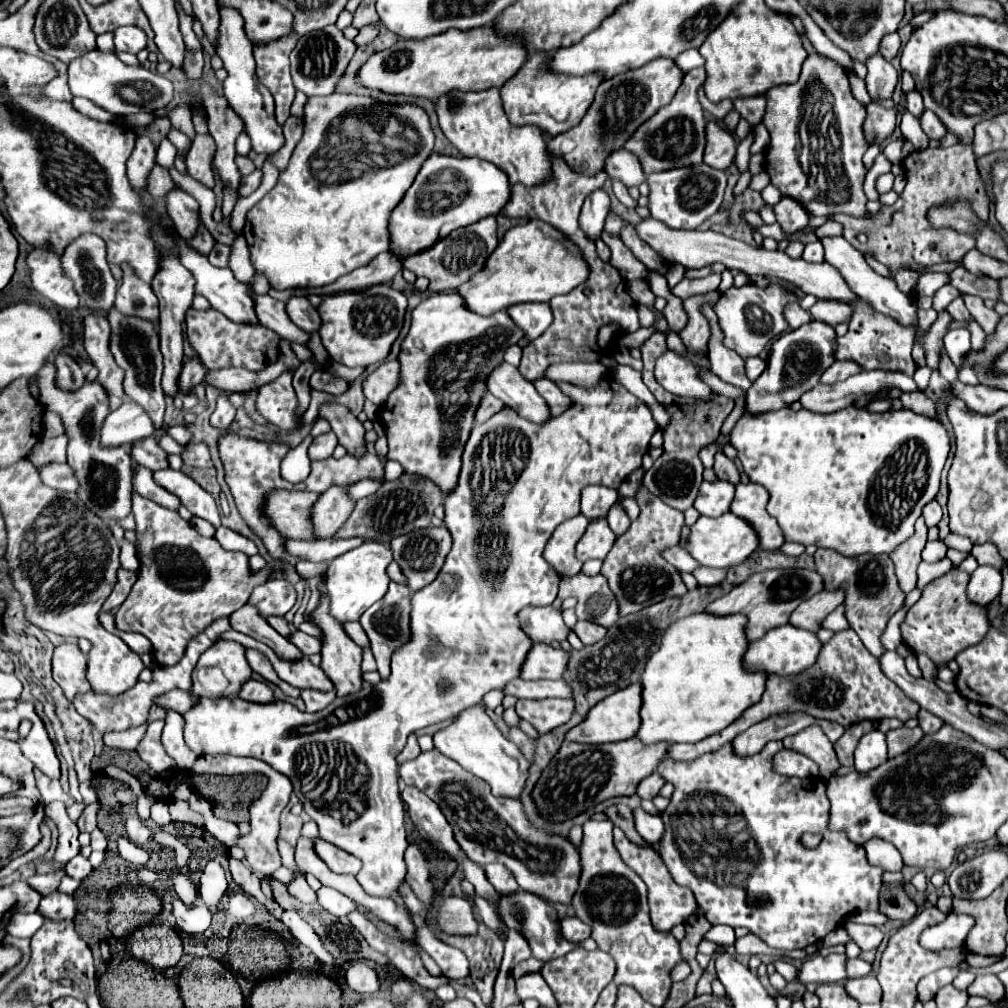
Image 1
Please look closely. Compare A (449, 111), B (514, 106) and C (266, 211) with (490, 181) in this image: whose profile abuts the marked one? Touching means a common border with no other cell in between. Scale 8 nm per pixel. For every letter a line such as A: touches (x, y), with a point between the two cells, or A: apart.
A: touches (491, 164)
B: apart
C: touches (402, 198)

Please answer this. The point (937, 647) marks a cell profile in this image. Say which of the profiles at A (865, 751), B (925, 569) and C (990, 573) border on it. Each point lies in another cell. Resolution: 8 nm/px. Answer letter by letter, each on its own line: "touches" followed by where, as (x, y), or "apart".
A: apart
B: touches (936, 578)
C: touches (970, 599)

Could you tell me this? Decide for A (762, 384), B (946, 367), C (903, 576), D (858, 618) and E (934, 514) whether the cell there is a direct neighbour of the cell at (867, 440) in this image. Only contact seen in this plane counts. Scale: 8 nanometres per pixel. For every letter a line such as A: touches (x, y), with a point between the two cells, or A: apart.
A: touches (767, 411)
B: apart
C: touches (909, 537)
D: touches (865, 553)
E: touches (924, 506)

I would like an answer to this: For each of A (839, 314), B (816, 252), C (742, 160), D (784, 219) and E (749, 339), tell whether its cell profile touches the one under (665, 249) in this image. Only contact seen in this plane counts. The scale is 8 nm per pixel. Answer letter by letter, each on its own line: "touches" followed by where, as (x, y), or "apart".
A: touches (836, 301)
B: touches (811, 262)
C: apart
D: apart
E: touches (792, 290)

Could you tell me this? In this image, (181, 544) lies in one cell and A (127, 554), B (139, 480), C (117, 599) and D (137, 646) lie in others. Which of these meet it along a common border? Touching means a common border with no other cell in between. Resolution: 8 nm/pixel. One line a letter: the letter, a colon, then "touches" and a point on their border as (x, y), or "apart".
A: touches (138, 556)
B: touches (155, 502)
C: touches (129, 593)
D: touches (142, 635)

